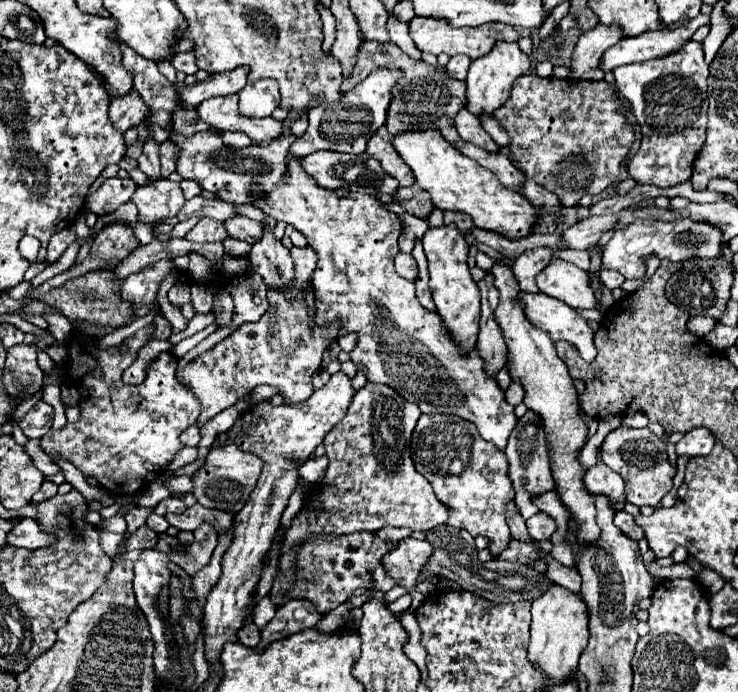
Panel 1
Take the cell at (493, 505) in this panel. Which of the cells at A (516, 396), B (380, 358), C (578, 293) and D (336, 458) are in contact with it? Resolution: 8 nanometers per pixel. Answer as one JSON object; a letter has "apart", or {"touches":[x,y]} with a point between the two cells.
{"A":"apart","B":{"touches":[468,421]},"C":"apart","D":{"touches":[423,475]}}

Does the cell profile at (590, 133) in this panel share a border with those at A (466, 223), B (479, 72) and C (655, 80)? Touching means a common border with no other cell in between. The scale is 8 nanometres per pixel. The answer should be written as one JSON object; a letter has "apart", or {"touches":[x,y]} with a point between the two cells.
{"A":"apart","B":{"touches":[510,89]},"C":{"touches":[617,94]}}

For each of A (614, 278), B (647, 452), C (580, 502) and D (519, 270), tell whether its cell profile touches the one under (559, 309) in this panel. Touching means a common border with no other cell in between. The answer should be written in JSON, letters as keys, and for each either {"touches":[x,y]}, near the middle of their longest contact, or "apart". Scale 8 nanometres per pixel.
{"A":"apart","B":"apart","C":{"touches":[530,321]},"D":{"touches":[529,291]}}

